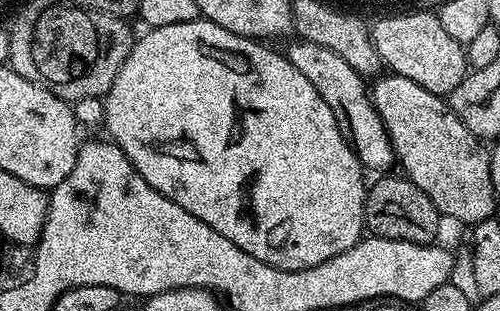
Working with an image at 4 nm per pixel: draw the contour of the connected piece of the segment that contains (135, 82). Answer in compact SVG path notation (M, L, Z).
M205 17L184 21L180 25L152 27L145 33L147 35L139 34L135 38L124 65L120 65L120 73L116 73L116 81L112 81L110 90L104 96L104 127L110 130L109 138L130 158L140 177L144 177L152 189L176 201L176 205L192 213L192 217L200 217L204 225L216 229L220 237L228 237L232 245L240 245L244 253L285 271L299 271L320 265L328 261L328 257L336 257L336 253L352 249L352 245L363 238L368 190L368 179L362 176L363 165L340 129L336 117L332 117L328 101L316 93L312 81L308 81L308 77L304 77L296 65L287 61L285 54L278 52L277 55L272 48L266 47L270 45L265 42L245 39Z

